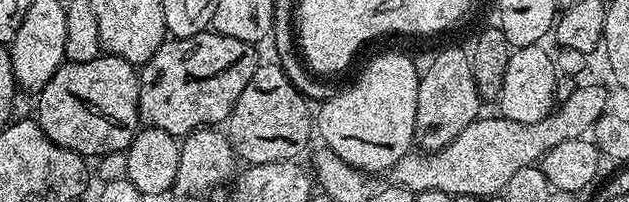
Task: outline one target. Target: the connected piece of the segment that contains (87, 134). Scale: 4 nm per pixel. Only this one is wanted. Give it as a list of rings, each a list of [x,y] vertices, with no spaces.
[[[98,56],[87,63],[67,62],[60,66],[53,80],[38,91],[37,98],[37,121],[47,139],[82,154],[87,160],[126,151],[141,129],[139,76],[136,67],[120,58]]]

